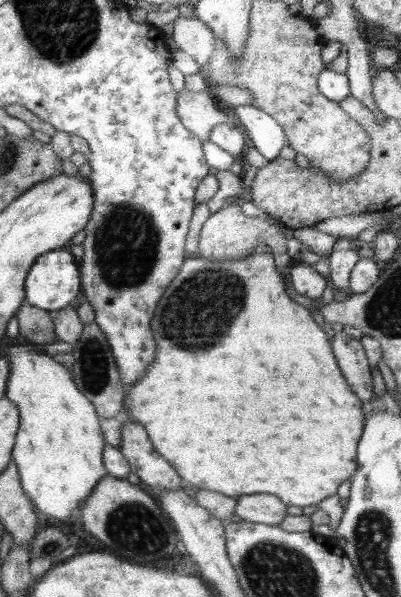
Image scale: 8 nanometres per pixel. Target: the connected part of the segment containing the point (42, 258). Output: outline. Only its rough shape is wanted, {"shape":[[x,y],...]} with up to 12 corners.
{"shape":[[65,249],[41,254],[26,300],[52,314],[82,296],[78,264]]}

